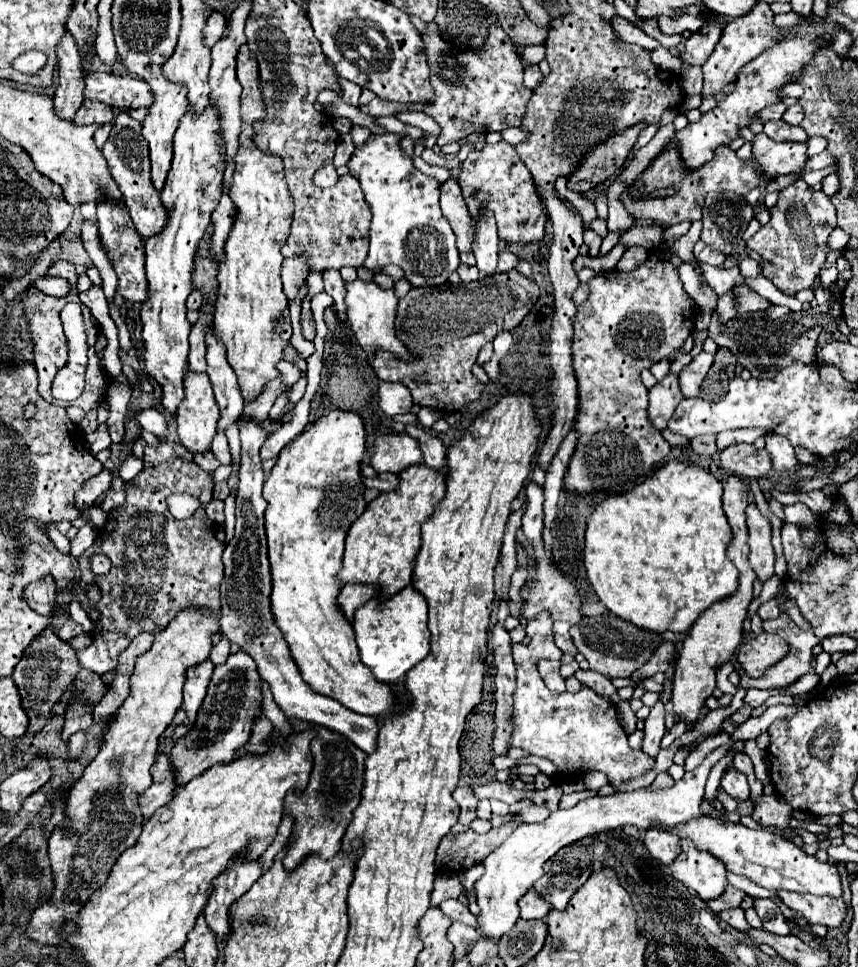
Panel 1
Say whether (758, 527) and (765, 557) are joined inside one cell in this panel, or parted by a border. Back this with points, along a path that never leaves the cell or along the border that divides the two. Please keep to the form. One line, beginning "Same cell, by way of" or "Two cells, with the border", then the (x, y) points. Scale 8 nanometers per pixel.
Same cell, by way of (760, 542)

